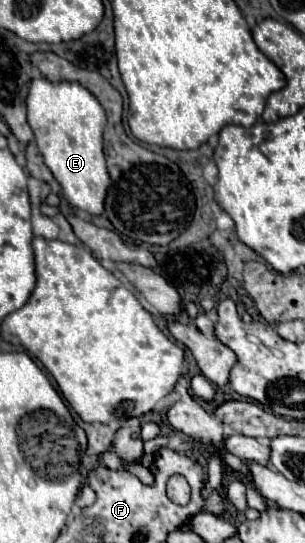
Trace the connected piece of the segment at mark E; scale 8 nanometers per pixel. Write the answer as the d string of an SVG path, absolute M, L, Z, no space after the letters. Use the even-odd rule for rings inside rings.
M38 77L32 79L28 89L26 109L28 125L34 131L44 163L62 185L66 201L82 211L88 211L90 215L100 215L104 211L104 197L110 177L102 151L106 117L98 99L76 81L52 83L46 77Z

